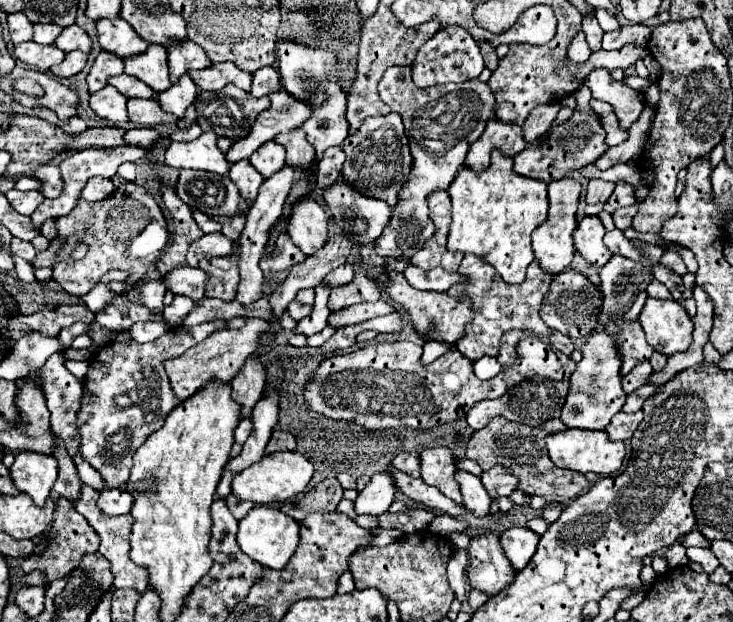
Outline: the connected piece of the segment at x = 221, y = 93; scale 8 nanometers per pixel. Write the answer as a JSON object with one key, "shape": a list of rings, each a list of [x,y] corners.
{"shape":[[[225,85],[219,91],[201,91],[195,99],[195,111],[197,111],[197,123],[203,131],[215,131],[221,137],[231,137],[237,139],[241,135],[245,135],[245,131],[249,131],[249,127],[253,125],[253,119],[257,117],[259,111],[263,111],[265,107],[269,107],[269,99],[267,97],[253,97],[251,93],[235,87],[235,85]]]}

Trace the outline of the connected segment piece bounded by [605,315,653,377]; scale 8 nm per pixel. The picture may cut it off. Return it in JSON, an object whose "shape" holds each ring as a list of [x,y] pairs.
{"shape":[[[625,315],[609,319],[605,333],[617,343],[621,357],[621,377],[625,377],[639,361],[649,359],[653,353],[653,347],[647,343],[637,319],[631,323],[625,319]]]}

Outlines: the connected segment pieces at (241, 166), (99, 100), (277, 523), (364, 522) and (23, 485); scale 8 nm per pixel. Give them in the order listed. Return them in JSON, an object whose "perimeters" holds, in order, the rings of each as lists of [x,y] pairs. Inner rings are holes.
{"perimeters":[[[[241,159],[239,163],[235,163],[229,169],[229,177],[237,185],[237,189],[239,189],[243,199],[255,199],[257,197],[257,189],[263,183],[263,175],[253,169],[249,159]]],[[[111,85],[103,87],[97,93],[91,93],[89,107],[95,111],[97,117],[109,119],[113,123],[125,123],[127,121],[127,99]]],[[[255,505],[239,521],[237,543],[241,551],[247,553],[253,561],[271,569],[283,569],[299,545],[299,523],[293,517],[285,515],[281,509],[275,509],[269,505]]],[[[357,515],[355,521],[357,521],[357,525],[365,527],[367,531],[373,531],[373,535],[377,535],[377,533],[381,531],[381,529],[377,529],[377,525],[379,525],[377,521],[379,521],[379,519],[377,519],[375,515]]],[[[21,451],[9,469],[15,487],[27,493],[37,505],[45,503],[57,479],[57,459],[35,451]]]]}

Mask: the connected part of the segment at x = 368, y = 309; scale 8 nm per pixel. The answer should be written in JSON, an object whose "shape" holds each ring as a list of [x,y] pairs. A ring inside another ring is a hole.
{"shape":[[[379,299],[379,301],[365,301],[365,303],[353,305],[349,309],[341,309],[339,313],[335,311],[329,317],[329,325],[339,329],[339,327],[345,327],[345,325],[355,325],[355,323],[379,317],[379,315],[389,315],[393,311],[397,311],[397,309],[393,305],[389,305],[387,301],[383,301],[383,299]]]}

